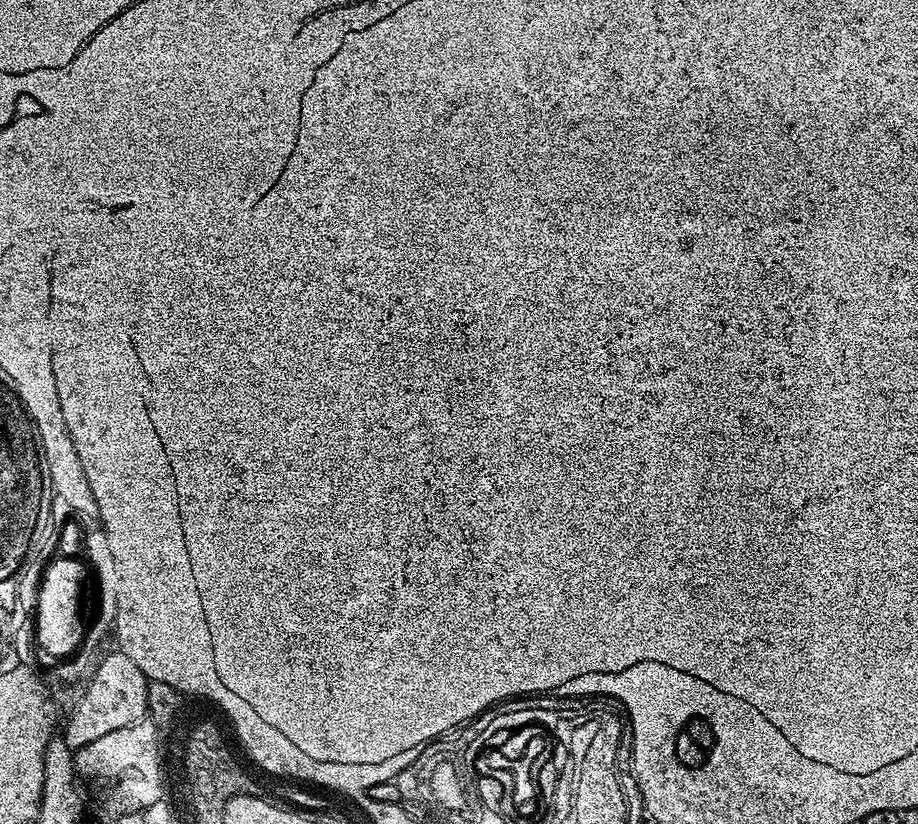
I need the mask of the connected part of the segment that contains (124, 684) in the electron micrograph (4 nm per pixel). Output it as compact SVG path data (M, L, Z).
M111 650L104 660L95 667L89 686L73 708L66 726L62 728L62 738L73 752L88 746L91 742L145 719L148 707L149 681L126 654Z

